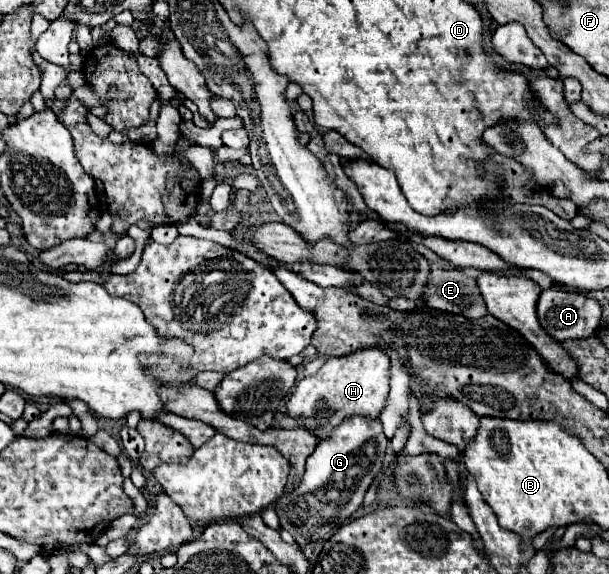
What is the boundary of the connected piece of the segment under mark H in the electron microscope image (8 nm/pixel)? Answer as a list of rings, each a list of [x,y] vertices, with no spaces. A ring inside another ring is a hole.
[[[371,347],[357,351],[349,357],[329,357],[325,365],[311,377],[301,379],[287,401],[287,415],[305,419],[301,427],[311,431],[317,441],[329,437],[329,433],[353,415],[377,419],[387,405],[389,395],[389,357],[385,351]]]

